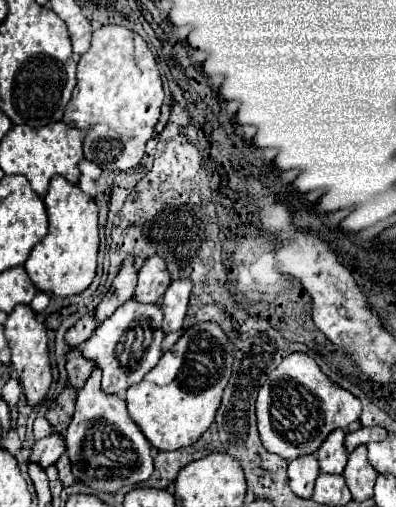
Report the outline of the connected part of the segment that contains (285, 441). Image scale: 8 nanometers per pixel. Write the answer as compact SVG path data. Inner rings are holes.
M306 353L288 355L266 379L258 393L256 417L262 445L266 451L292 461L302 455L312 455L334 429L348 429L362 413L360 401L334 385Z

